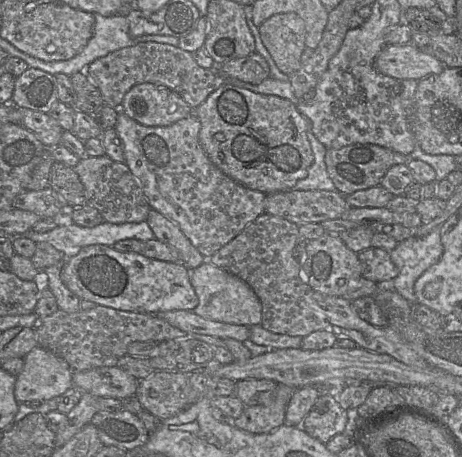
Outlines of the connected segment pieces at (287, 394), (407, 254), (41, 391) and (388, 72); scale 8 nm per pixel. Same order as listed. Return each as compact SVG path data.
M278 384L271 404L245 407L242 415L232 421L233 425L253 434L276 430L285 423L286 407L295 389Z
M440 228L424 237L412 234L389 251L392 262L398 268L398 275L390 286L411 304L419 304L414 293L414 284L429 267L440 260L442 254Z
M38 345L27 353L23 360L23 369L16 377L14 389L18 403L47 401L60 397L73 386L69 364L55 353Z
M412 43L404 45L385 45L374 61L374 68L381 74L396 79L419 81L430 75L440 74L443 63L423 52Z

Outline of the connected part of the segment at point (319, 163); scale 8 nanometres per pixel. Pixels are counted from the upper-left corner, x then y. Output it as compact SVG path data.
M307 122L307 136L313 151L314 161L308 170L307 177L299 180L293 189L336 191L336 187L327 173L325 163L327 148L315 137L309 122Z

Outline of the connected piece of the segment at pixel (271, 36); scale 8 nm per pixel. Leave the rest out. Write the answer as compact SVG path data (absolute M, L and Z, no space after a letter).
M279 13L266 19L259 27L261 40L278 69L289 77L300 68L304 51L306 27L296 13Z

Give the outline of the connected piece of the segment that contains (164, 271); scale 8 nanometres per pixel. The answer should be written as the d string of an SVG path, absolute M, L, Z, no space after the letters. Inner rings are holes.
M94 244L86 246L65 260L61 279L65 286L80 299L97 305L144 314L189 310L193 311L199 299L190 282L190 269L180 262L152 259L138 252L120 252L112 246Z

